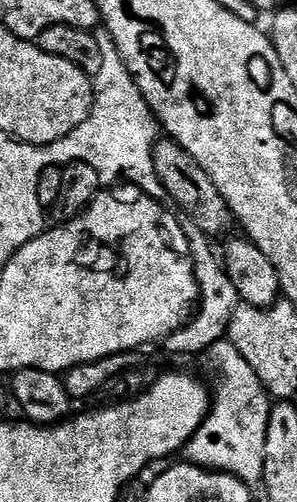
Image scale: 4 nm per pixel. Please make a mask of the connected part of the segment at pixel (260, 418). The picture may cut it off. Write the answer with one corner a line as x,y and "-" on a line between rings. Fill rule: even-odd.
222,339
218,342
214,342
214,346
209,348
206,353
207,359
212,359
212,368
216,371
216,388
214,384
214,395
210,400
210,407
208,409
208,416
202,422
199,432
195,432
191,438
189,438
187,444
182,449
182,456
187,463
198,464
202,468
210,468
213,472
225,472
231,476
236,476
243,484
249,486
256,486
263,481
264,478
264,459
266,458
266,430
268,429
268,423
270,422
270,414
272,413
272,406
274,403
273,397
268,395
268,391
262,386
262,382
258,378
258,374
254,374
253,368
250,366
250,362
246,362
246,358
242,358
242,354
238,354
238,350
233,346
229,340

